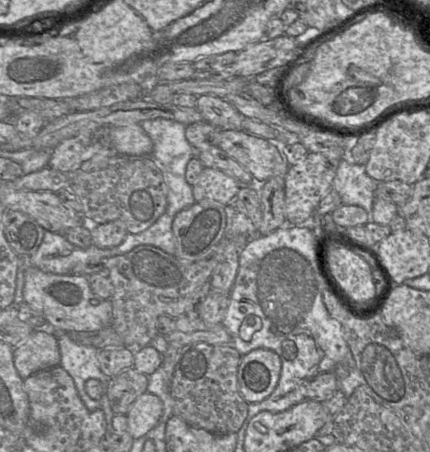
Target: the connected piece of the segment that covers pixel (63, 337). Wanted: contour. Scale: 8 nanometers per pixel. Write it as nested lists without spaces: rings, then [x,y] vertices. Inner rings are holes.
[[[68,333],[56,334],[58,334],[61,355],[59,366],[73,378],[78,394],[87,409],[90,412],[101,410],[99,402],[90,398],[86,393],[85,382],[89,379],[96,379],[108,386],[111,377],[101,371],[98,361],[98,351],[102,349],[79,343]]]

